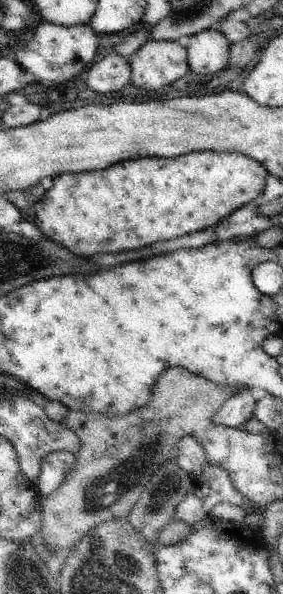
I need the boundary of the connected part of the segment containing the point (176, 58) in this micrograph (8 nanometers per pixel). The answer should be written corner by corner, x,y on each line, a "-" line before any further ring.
149,38
131,57
131,84
142,90
160,90
188,74
187,48
178,41

